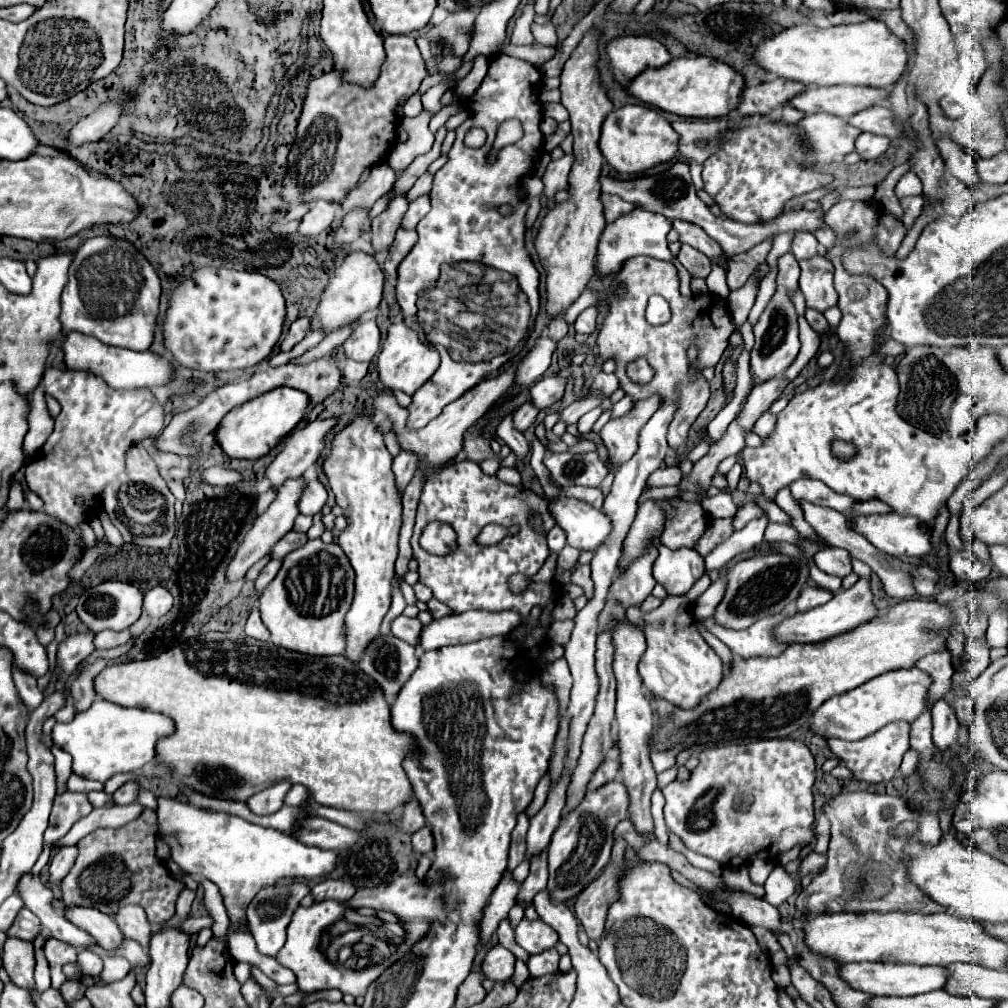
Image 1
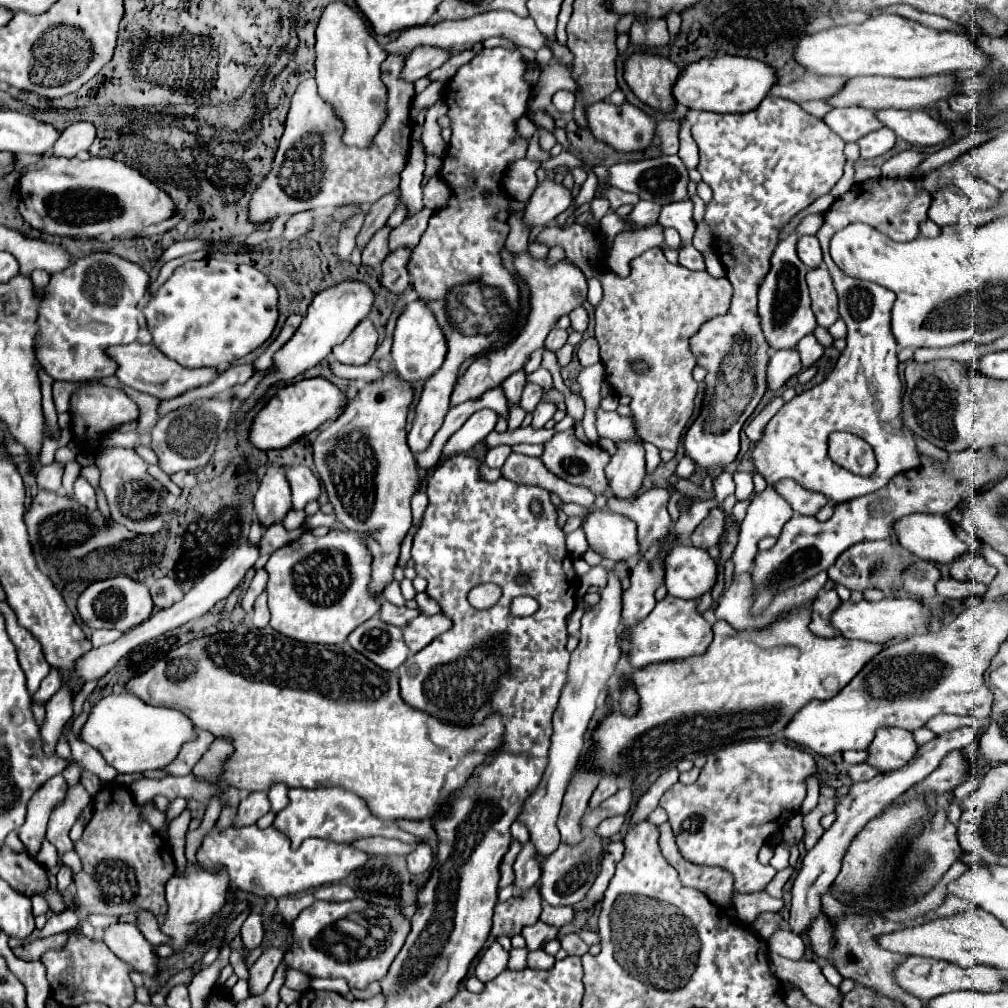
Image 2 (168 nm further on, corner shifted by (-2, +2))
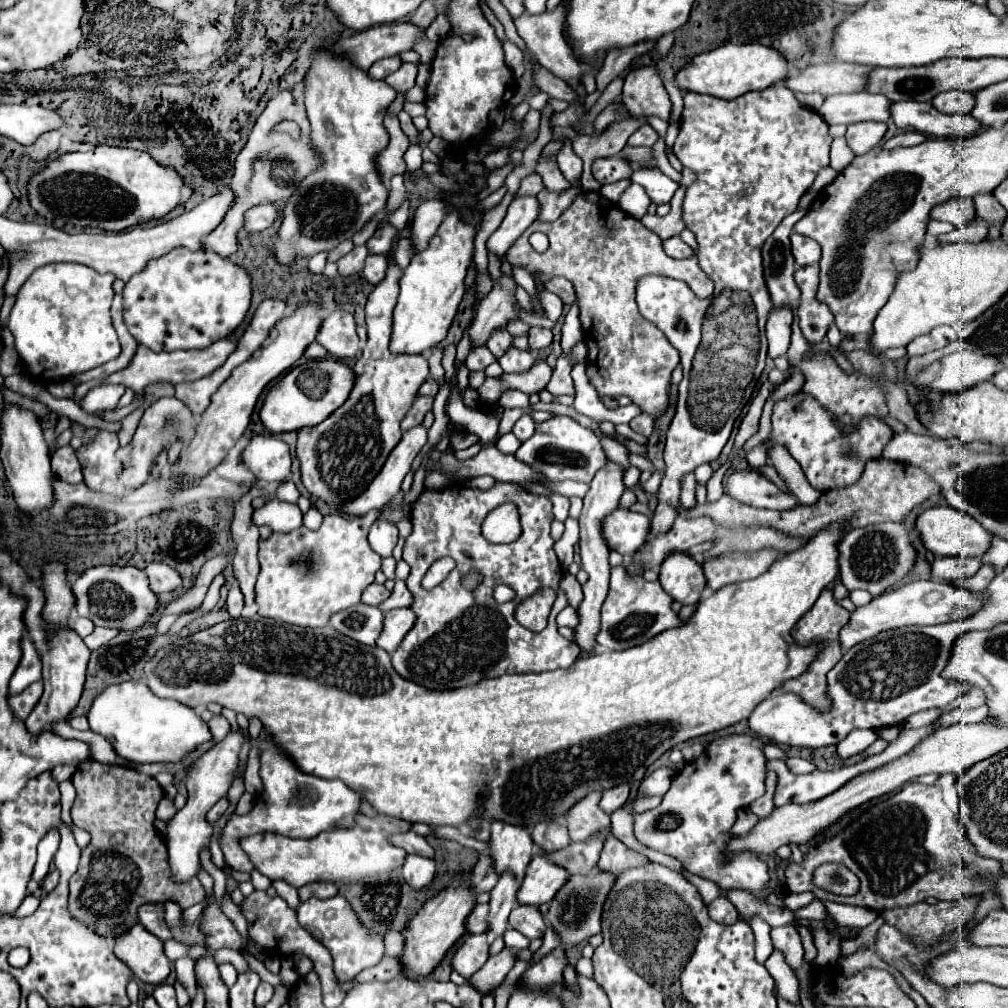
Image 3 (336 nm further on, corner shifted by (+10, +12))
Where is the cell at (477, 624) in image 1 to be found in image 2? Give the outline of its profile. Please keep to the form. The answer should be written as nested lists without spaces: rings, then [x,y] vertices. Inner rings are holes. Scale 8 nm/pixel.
[[[420,614],[418,618],[410,620],[404,626],[404,642],[406,642],[408,650],[418,652],[424,646],[428,646],[430,640],[434,640],[436,636],[446,632],[450,628],[450,624],[452,622],[446,616],[442,616],[442,614],[436,614],[436,616]]]

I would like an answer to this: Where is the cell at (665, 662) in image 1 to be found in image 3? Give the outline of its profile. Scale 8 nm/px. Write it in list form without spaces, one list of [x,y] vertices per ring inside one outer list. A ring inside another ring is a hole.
[[[624,566],[612,568],[610,592],[602,606],[602,626],[596,642],[608,650],[626,650],[642,644],[648,638],[658,636],[668,628],[678,628],[686,624],[686,620],[682,620],[672,610],[672,602],[674,600],[662,590],[660,582],[646,582],[642,576],[628,578]]]

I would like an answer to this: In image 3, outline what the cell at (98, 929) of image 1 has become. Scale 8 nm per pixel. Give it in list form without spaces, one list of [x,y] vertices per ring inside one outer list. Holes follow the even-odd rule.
[[[140,924],[114,938],[114,954],[142,982],[156,986],[170,974],[170,960],[164,956],[162,940],[144,930]]]

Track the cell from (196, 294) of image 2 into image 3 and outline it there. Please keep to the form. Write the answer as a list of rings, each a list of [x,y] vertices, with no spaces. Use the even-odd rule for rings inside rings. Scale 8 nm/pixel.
[[[176,248],[162,258],[150,260],[146,270],[132,276],[124,286],[122,316],[128,332],[138,344],[148,346],[154,352],[162,350],[202,350],[220,338],[228,338],[246,318],[252,302],[252,286],[248,272],[228,258],[212,254],[212,250],[184,250]]]

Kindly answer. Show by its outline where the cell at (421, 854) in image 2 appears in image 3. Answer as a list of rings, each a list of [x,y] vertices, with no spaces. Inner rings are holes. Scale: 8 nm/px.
[[[408,854],[404,860],[402,876],[410,886],[424,888],[434,878],[434,860],[418,854]]]

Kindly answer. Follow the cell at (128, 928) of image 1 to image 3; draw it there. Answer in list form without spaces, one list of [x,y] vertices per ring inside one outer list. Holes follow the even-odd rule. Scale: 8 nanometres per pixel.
[[[144,904],[144,906],[140,906],[140,910],[138,910],[138,922],[148,932],[152,932],[154,936],[158,936],[160,940],[172,938],[170,930],[164,924],[164,910],[158,904]]]

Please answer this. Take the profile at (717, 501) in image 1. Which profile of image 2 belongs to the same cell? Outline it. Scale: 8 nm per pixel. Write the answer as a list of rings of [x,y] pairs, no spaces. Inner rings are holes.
[[[750,470],[750,472],[734,472],[734,484],[736,484],[736,498],[738,500],[750,498],[750,494],[754,490],[752,476],[754,476],[754,470]]]

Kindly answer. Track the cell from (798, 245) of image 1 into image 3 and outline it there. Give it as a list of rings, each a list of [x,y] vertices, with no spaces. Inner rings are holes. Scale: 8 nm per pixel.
[[[792,234],[792,254],[796,258],[798,266],[808,266],[820,260],[820,246],[816,240],[808,238],[808,236],[800,236],[800,234]]]

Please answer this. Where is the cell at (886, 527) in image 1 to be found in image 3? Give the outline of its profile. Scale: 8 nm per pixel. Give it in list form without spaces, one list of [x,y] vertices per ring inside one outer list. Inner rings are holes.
[[[936,506],[920,512],[916,518],[916,530],[926,550],[934,556],[976,556],[980,558],[992,540],[992,534],[984,530],[972,516],[952,508],[952,506]]]

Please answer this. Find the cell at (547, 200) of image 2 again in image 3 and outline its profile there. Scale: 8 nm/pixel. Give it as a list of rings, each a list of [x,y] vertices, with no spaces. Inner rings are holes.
[[[520,196],[514,198],[508,206],[508,214],[504,216],[498,230],[488,238],[486,246],[498,256],[504,256],[512,242],[538,218],[540,202],[536,196]]]

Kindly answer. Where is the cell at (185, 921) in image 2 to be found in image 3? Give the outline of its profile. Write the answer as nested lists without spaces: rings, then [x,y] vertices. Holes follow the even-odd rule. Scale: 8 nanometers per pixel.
[[[234,732],[228,734],[222,742],[218,742],[214,748],[210,748],[202,758],[198,758],[186,774],[186,788],[188,788],[188,802],[182,810],[176,812],[176,816],[172,820],[166,822],[164,828],[164,840],[168,846],[168,862],[170,862],[170,878],[176,884],[188,882],[192,878],[198,876],[198,870],[202,868],[200,864],[200,852],[206,850],[210,846],[212,840],[212,826],[206,820],[208,810],[222,798],[226,796],[230,784],[232,784],[232,772],[236,770],[236,762],[238,762],[238,750],[242,746],[244,734],[242,732]]]

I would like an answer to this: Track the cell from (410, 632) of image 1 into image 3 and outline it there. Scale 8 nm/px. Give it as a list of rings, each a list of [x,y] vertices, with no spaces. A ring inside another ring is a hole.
[[[374,582],[374,584],[368,586],[368,590],[364,590],[362,602],[368,604],[368,606],[380,606],[388,596],[390,596],[390,592],[384,586],[380,586],[380,584]]]

